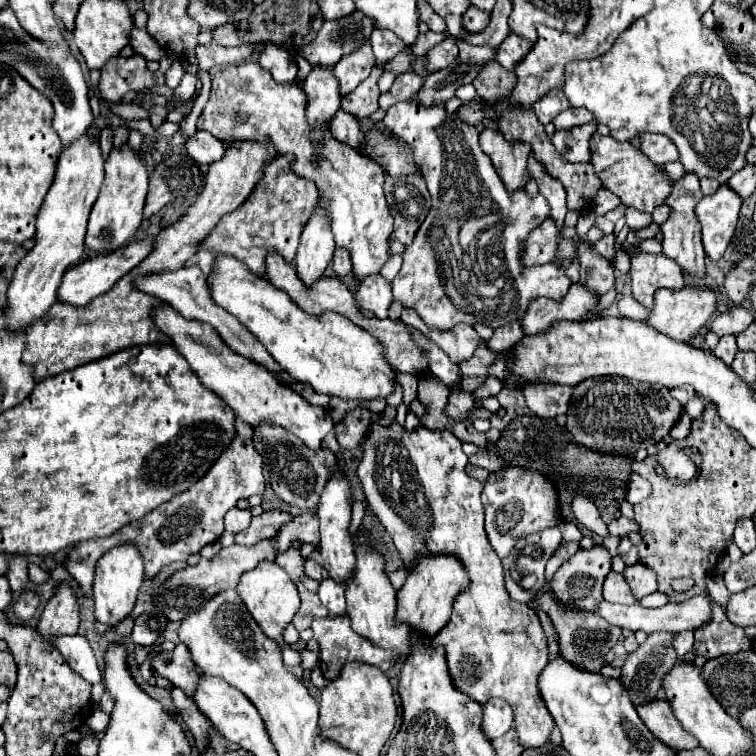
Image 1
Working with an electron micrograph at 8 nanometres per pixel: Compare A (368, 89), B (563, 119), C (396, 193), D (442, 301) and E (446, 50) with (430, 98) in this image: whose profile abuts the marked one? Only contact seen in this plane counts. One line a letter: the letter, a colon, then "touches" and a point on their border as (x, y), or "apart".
A: apart
B: apart
C: apart
D: touches (424, 105)
E: touches (451, 62)

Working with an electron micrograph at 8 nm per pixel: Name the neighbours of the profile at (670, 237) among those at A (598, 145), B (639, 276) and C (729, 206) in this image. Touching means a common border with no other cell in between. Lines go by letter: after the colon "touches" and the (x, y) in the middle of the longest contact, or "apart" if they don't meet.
A: touches (668, 195)
B: touches (676, 262)
C: touches (701, 227)

